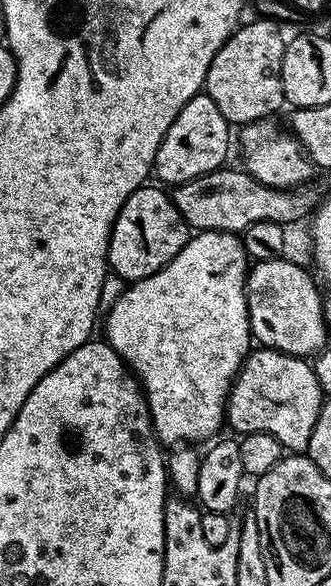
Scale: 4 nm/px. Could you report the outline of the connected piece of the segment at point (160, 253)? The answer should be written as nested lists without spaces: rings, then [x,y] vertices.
[[[142,185],[135,193],[131,194],[124,202],[116,221],[113,222],[112,233],[109,235],[108,257],[106,259],[108,268],[126,280],[126,282],[137,282],[153,276],[159,269],[165,267],[181,251],[191,237],[191,228],[179,213],[177,206],[172,201],[172,196],[160,186],[149,187]]]

